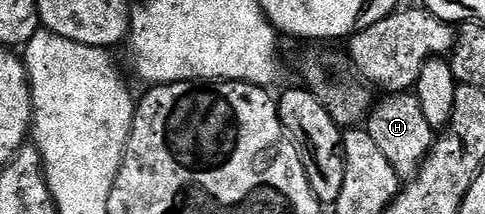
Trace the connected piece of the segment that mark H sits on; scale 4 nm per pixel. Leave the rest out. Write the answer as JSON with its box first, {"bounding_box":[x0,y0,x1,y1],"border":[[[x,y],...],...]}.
{"bounding_box":[365,92,437,182],"border":[[[411,92],[384,95],[384,100],[374,105],[371,115],[365,121],[365,130],[373,142],[377,142],[381,154],[389,166],[399,175],[400,181],[407,182],[418,176],[419,168],[431,153],[431,145],[437,139],[436,129],[429,126],[421,111],[421,102]]]}

